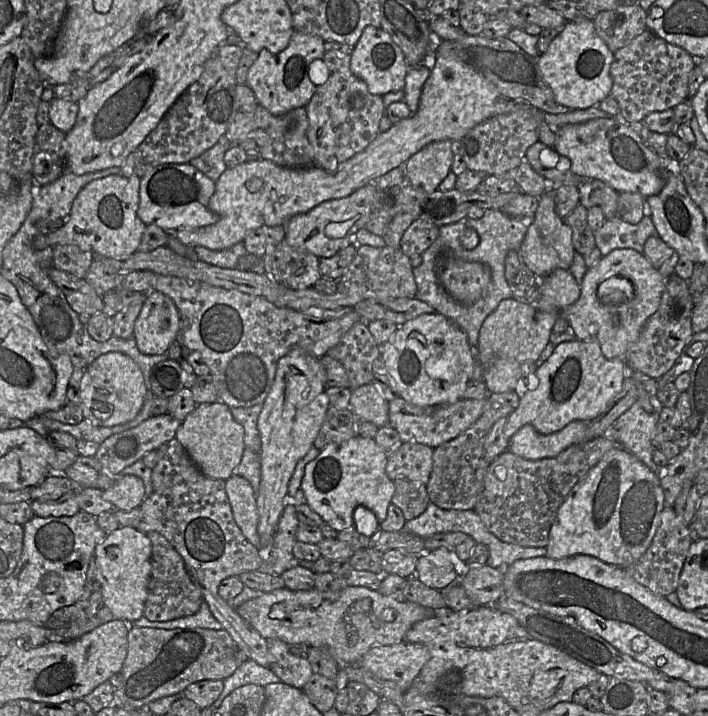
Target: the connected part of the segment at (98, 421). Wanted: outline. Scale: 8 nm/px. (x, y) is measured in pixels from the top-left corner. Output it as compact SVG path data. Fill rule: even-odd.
M121 352L103 354L84 370L79 390L83 417L96 427L126 423L141 410L146 390L143 373L131 357Z

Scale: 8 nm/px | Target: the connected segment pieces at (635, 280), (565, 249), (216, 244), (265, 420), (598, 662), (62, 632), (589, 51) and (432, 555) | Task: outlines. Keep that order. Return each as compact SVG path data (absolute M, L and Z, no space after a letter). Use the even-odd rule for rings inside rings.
M615 249L588 268L580 285L580 297L572 305L559 310L578 340L597 340L606 359L621 359L626 362L630 346L638 339L647 321L659 308L665 289L664 279L644 254L634 249ZM612 277L627 279L633 286L633 299L620 304L606 304L598 296L599 286Z
M552 187L540 197L534 220L529 226L522 245L518 251L521 262L528 267L538 279L545 278L556 269L568 269L572 264L575 250L571 240L571 230L555 211Z
M436 51L435 64L424 83L419 106L416 113L403 119L377 137L362 151L345 161L334 172L328 173L324 169L313 166L309 168L286 168L265 160L247 160L234 167L227 168L215 181L215 191L209 200L209 209L219 219L216 223L197 229L182 229L175 231L175 236L187 246L202 246L211 250L226 250L243 243L247 233L263 225L284 225L292 216L306 213L315 206L328 200L344 198L368 183L375 183L377 178L390 170L403 166L416 152L431 142L461 139L470 129L479 123L496 115L514 112L520 107L533 107L526 102L501 97L497 88L474 69L457 58L446 58Z
M294 349L279 359L273 385L258 417L261 438L261 482L257 495L261 549L270 549L288 501L289 481L297 463L313 447L331 406L325 389L326 372L319 358Z
M505 596L501 597L496 603L490 606L512 615L520 626L534 639L559 649L565 654L608 677L647 683L654 678L657 672L659 672L656 669L650 668L632 657L619 652L597 634L579 626L572 617L553 615L529 607Z
M75 604L65 606L53 612L45 623L46 638L50 642L73 641L114 619L106 606L95 616L87 615L84 609Z
M592 20L567 21L548 49L538 58L538 65L545 83L559 104L571 110L586 109L597 106L610 95L613 58L614 54L596 34Z
M440 547L418 557L414 577L440 591L458 581L458 563L452 552Z

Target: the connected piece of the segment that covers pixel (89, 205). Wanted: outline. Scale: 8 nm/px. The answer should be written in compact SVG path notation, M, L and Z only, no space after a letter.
M109 175L87 184L73 201L70 214L64 224L48 234L39 234L33 240L36 250L52 249L55 245L75 245L82 251L92 252L101 258L129 256L137 251L146 229L138 215L140 178L138 176L124 177L123 175Z

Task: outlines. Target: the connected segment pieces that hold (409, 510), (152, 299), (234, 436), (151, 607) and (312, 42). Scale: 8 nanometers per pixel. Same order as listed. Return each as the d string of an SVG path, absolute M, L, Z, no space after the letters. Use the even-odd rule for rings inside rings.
M408 479L394 481L395 493L391 503L401 509L406 521L420 516L430 503L426 486Z
M160 291L147 293L134 326L134 339L145 355L167 353L177 339L180 314L173 300Z
M220 401L198 404L182 422L175 438L204 476L224 481L233 475L245 449L243 426L234 419L231 408Z
M147 533L152 544L151 576L148 584L144 616L155 622L166 622L185 616L194 615L204 601L201 590L188 573L185 562L173 545L160 533Z
M294 31L288 46L278 54L266 49L258 53L248 70L247 85L258 103L273 115L282 115L297 107L306 107L316 91L309 78L310 65L324 56L324 41L315 35Z

